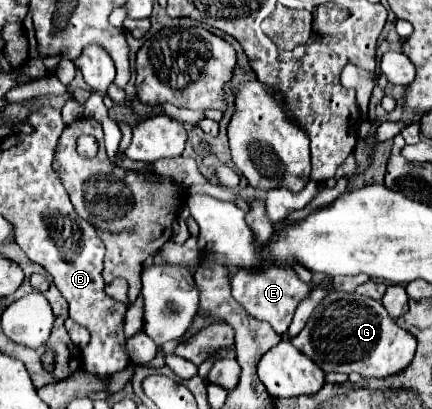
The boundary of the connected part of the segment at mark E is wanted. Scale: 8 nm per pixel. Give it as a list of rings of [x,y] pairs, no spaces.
[[[262,264],[256,272],[238,272],[232,276],[230,286],[232,298],[256,320],[268,322],[278,334],[288,330],[298,302],[310,292],[310,286],[304,284],[292,268],[284,268],[284,264]]]

